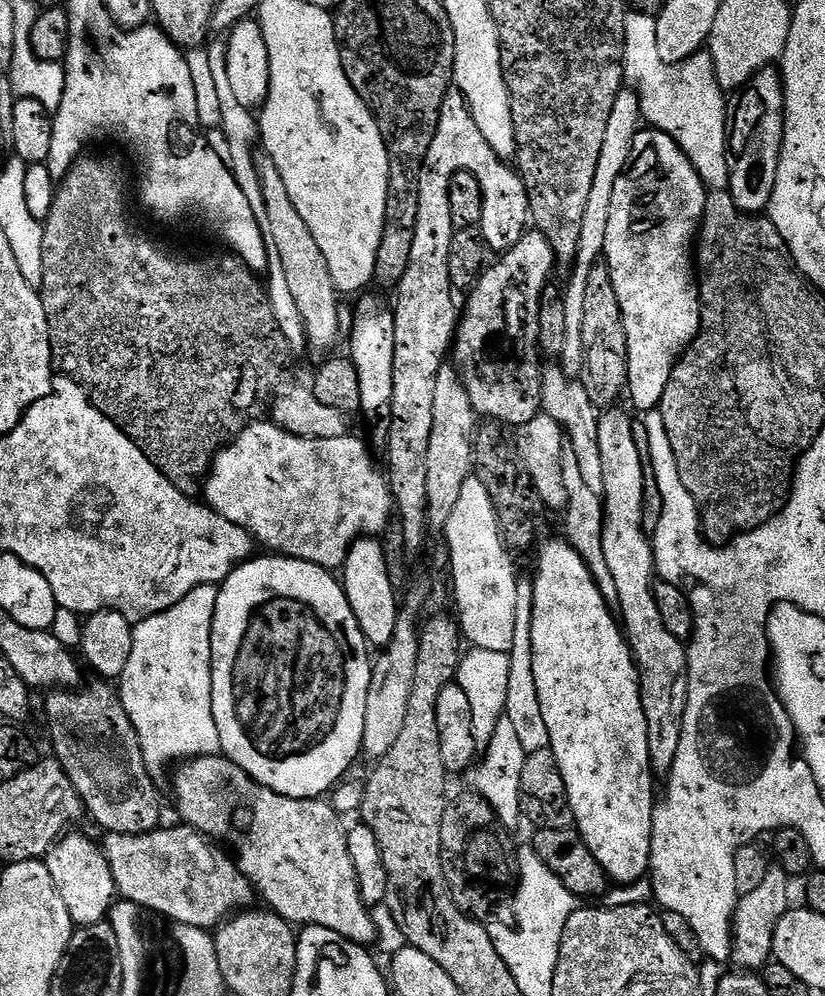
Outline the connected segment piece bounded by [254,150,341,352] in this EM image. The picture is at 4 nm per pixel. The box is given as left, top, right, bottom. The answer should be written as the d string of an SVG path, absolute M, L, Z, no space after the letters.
M263 150L257 151L254 159L265 203L265 218L262 221L265 237L271 251L278 254L278 262L282 262L282 275L290 289L290 298L294 298L294 306L298 306L298 314L302 314L308 348L324 352L334 347L340 336L341 297L330 278L330 266L326 266L326 257L322 255L318 241L314 239L314 234L310 234L306 222L302 222L294 202L290 202L286 182L282 182L282 174L278 174L278 166L274 166L268 153Z

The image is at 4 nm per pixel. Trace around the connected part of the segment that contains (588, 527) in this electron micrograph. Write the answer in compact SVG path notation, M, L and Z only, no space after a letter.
M564 447L561 456L563 485L566 486L566 504L562 511L564 517L563 539L568 541L569 546L586 562L602 598L609 608L618 609L618 590L614 587L614 577L610 575L610 569L606 567L606 554L602 551L602 530L604 529L604 501L589 490L586 481L578 467L578 458L574 450Z

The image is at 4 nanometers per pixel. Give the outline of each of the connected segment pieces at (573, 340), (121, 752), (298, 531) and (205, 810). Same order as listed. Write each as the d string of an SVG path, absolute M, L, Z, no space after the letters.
M622 90L614 98L614 106L610 110L610 122L606 122L606 138L602 138L602 154L598 154L598 170L594 170L594 186L590 186L590 198L586 198L586 212L582 214L582 234L578 237L576 262L570 269L572 277L568 280L568 288L563 289L566 302L566 346L562 346L559 359L562 361L565 374L573 378L579 377L584 363L582 305L586 294L586 278L590 278L593 265L604 255L606 222L610 222L610 198L614 198L614 182L626 166L628 148L641 127L640 97L635 91Z
M96 682L89 688L79 690L52 690L47 693L48 701L44 712L48 715L48 728L52 731L52 748L54 759L66 770L74 790L84 803L85 813L104 828L105 833L113 832L122 835L142 835L161 827L160 792L152 781L153 769L149 768L142 754L142 746L134 726L127 717L126 710L120 701L120 693L111 683Z
M253 422L244 428L242 434L237 436L232 443L227 444L226 447L216 453L212 466L202 484L202 493L204 492L205 496L203 496L203 499L209 508L214 509L218 514L222 514L222 518L226 518L252 533L255 543L257 545L265 544L268 547L265 549L269 553L290 556L293 560L305 560L329 570L343 569L344 559L351 550L352 544L360 537L375 537L382 533L394 516L392 491L388 488L388 477L381 469L380 472L376 469L376 464L372 461L371 454L368 453L369 445L365 444L355 434L349 434L342 438L330 438L329 440L311 440L290 434L271 422Z
M223 754L198 756L183 761L177 768L180 769L176 772L176 808L180 811L179 819L185 825L213 837L224 836L231 830L232 815L239 810L240 804L252 811L252 825L240 844L238 863L240 873L251 882L259 899L265 900L271 911L293 926L317 924L361 946L371 945L376 936L376 924L368 913L371 912L369 905L362 902L362 894L358 890L354 864L350 862L348 834L345 825L340 825L341 813L335 812L327 799L299 800L278 794L250 779Z

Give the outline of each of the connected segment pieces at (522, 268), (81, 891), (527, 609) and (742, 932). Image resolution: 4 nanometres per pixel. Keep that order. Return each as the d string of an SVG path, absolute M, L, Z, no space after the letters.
M525 231L524 236L509 252L503 253L496 265L485 267L478 283L467 293L464 317L459 317L454 328L454 343L450 356L470 396L477 417L501 426L519 426L530 422L542 412L540 403L540 378L542 375L541 355L538 353L538 302L544 287L549 285L548 275L556 268L554 250L540 232Z
M67 833L45 856L45 864L62 902L70 910L73 925L103 923L117 897L115 880L103 849L82 834Z
M531 573L516 575L516 601L514 613L514 643L510 650L510 677L507 686L505 719L512 723L524 752L530 754L535 750L549 748L549 731L543 721L542 708L538 701L538 690L534 683L533 672L533 582Z
M772 866L755 890L743 893L737 899L736 913L732 915L731 959L737 969L760 970L773 959L772 931L776 928L776 921L781 920L790 910L788 884L788 875L779 866Z

